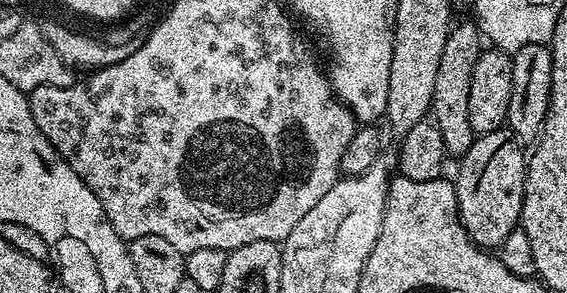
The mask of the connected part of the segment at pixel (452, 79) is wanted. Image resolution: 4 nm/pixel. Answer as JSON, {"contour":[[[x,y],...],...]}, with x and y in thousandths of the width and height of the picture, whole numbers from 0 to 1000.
{"contour":[[[825,65],[797,82],[788,109],[785,164],[778,174],[778,218],[771,225],[771,273],[764,280],[764,338],[760,341],[758,410],[778,447],[778,488],[797,539],[815,539],[836,488],[841,457],[827,420],[827,283],[834,283],[834,229],[848,177],[848,116],[843,82]]]}

